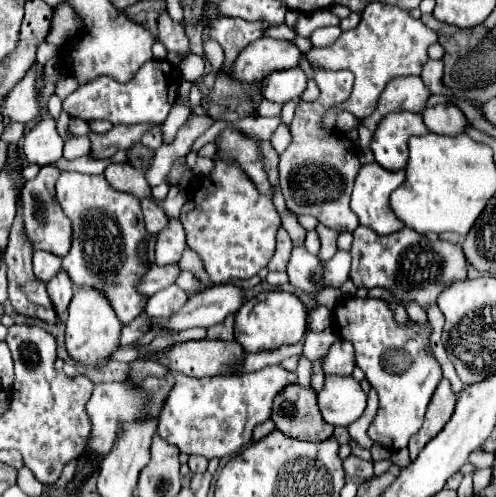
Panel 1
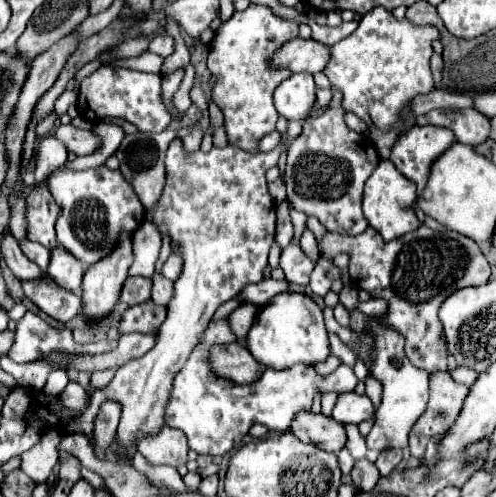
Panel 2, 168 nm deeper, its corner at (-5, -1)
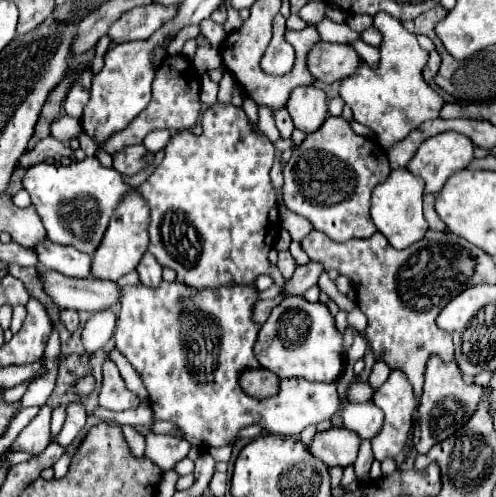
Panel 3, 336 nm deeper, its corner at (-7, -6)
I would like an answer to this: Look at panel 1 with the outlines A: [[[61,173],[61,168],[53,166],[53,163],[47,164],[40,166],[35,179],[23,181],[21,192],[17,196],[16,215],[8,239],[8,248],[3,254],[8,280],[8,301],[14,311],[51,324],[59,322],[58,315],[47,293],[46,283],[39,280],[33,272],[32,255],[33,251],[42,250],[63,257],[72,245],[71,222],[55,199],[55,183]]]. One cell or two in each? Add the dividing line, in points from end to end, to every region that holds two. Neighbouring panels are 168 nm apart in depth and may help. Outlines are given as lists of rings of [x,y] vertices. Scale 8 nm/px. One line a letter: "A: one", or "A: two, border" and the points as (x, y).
A: two, border (21, 192), (21, 218), (23, 220), (24, 232), (34, 250)

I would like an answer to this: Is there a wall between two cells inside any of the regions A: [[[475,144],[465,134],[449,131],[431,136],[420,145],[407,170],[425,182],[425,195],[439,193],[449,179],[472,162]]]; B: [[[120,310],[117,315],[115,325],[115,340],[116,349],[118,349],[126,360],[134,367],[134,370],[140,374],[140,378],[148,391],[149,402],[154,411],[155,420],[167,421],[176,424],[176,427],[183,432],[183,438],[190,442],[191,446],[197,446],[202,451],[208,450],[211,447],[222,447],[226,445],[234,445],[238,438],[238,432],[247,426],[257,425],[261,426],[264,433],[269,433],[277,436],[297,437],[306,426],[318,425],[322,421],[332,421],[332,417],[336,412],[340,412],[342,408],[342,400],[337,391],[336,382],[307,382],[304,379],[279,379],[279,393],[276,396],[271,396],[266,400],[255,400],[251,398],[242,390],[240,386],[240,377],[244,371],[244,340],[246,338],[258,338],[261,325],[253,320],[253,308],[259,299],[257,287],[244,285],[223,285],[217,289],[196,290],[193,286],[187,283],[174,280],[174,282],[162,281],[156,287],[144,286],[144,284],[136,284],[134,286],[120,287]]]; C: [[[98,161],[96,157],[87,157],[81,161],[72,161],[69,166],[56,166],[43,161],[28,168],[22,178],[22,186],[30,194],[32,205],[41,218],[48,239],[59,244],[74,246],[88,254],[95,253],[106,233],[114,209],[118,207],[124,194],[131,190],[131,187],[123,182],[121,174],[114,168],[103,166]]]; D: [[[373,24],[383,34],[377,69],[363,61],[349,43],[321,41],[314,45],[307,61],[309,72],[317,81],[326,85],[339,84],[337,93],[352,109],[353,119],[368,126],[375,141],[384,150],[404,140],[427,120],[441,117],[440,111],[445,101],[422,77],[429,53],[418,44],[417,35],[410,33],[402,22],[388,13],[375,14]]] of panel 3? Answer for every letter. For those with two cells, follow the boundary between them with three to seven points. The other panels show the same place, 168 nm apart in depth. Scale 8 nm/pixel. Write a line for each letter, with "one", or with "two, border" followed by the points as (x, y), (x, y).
A: one
B: one
C: one
D: two, border (363, 61), (351, 76), (345, 77), (339, 84)

